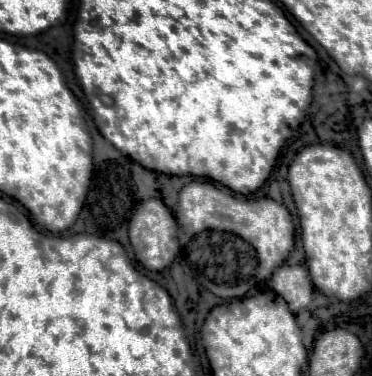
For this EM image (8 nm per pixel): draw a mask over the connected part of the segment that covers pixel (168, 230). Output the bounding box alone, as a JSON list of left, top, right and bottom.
[129,199,181,271]

